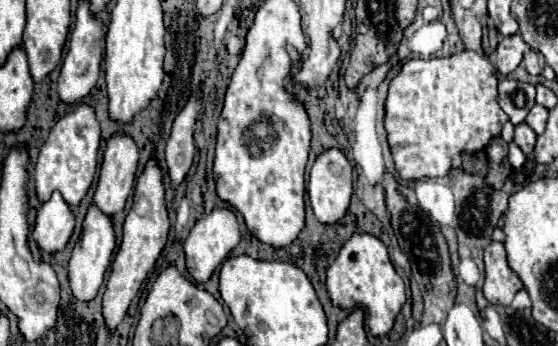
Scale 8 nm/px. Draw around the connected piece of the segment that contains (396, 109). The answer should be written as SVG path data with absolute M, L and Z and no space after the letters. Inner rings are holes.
M474 50L444 58L406 60L388 88L384 128L402 180L446 176L454 156L480 152L492 138L500 136L506 122L508 116L498 106L496 68Z

